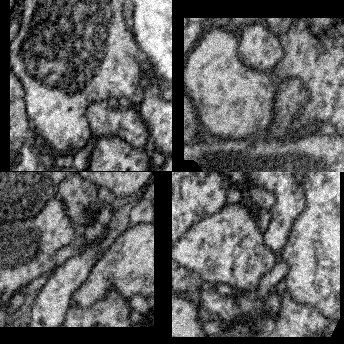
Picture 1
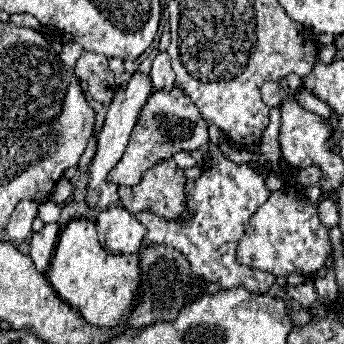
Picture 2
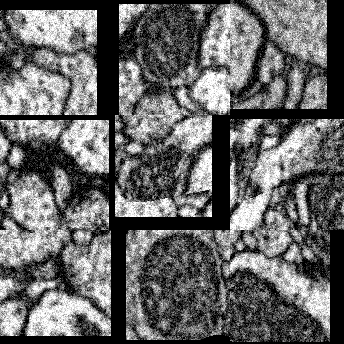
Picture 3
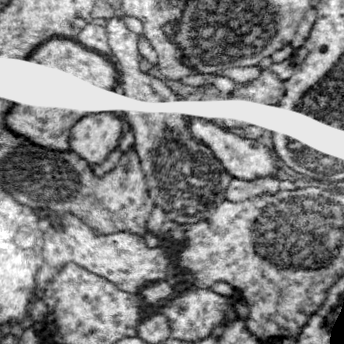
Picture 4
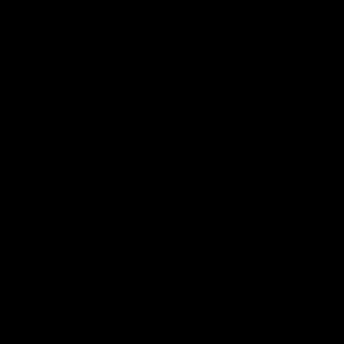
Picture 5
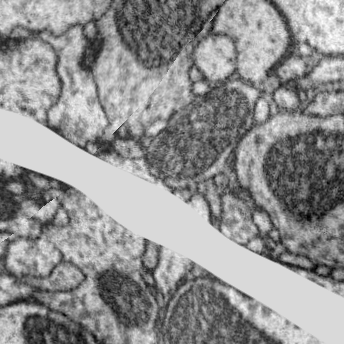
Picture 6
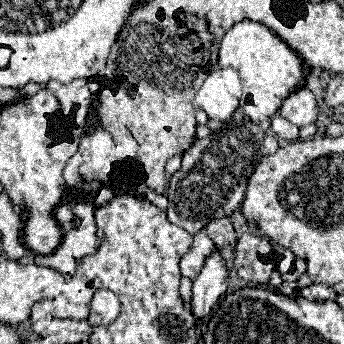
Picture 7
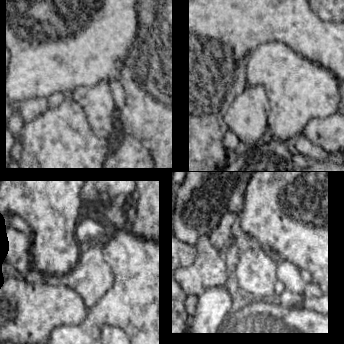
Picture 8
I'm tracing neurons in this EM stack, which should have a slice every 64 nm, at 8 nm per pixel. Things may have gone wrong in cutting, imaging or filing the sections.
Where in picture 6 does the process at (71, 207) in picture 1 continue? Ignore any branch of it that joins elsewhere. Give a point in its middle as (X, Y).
(236, 225)

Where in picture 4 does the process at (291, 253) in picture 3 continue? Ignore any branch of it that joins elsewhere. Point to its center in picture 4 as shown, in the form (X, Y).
(284, 69)

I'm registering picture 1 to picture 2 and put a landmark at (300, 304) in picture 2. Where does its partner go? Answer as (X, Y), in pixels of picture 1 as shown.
(223, 316)

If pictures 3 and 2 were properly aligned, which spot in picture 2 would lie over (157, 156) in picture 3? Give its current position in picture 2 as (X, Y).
(163, 152)

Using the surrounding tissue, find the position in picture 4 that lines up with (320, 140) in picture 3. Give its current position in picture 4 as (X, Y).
(158, 16)

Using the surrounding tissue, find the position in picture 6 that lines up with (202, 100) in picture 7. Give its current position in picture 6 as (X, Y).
(198, 59)

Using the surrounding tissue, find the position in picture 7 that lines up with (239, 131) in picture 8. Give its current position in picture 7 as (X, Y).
(210, 109)

